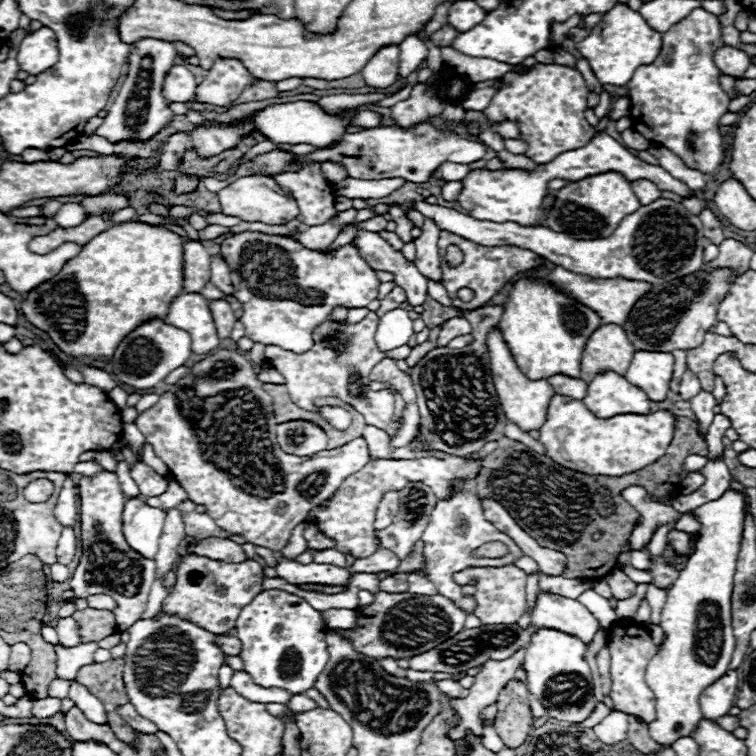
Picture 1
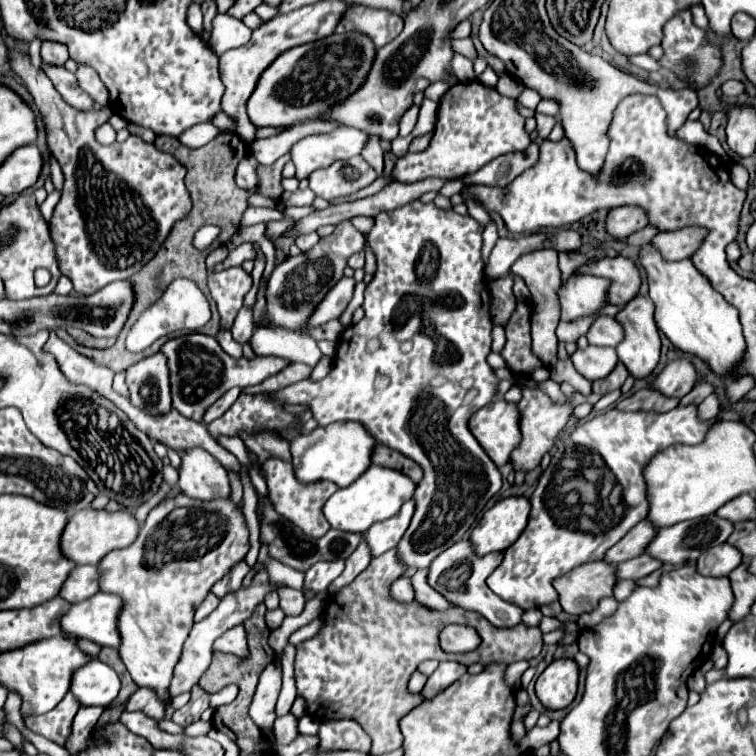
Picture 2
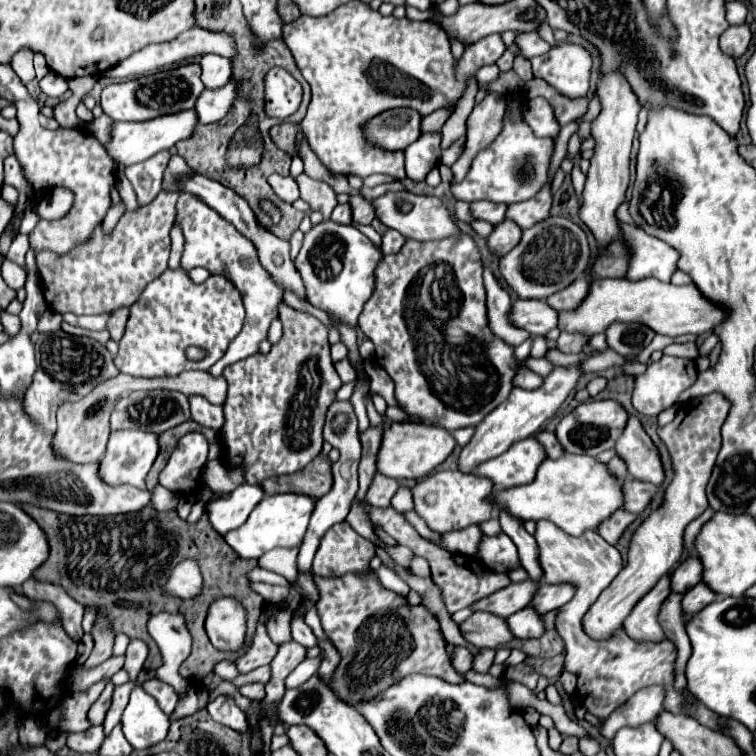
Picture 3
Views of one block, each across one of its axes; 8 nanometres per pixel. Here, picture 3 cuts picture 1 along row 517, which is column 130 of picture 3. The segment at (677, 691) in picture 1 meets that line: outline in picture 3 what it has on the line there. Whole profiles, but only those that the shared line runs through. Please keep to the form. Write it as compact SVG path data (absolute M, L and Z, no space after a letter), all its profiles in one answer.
M136 684L122 714L122 728L134 750L146 750L166 738L170 718L158 708L156 700Z

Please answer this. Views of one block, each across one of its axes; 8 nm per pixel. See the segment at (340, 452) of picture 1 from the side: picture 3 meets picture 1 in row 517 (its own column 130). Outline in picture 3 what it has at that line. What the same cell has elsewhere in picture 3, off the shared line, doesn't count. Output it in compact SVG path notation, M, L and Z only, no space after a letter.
M160 190L160 194L146 206L138 206L136 210L128 210L122 214L118 224L110 234L104 232L102 224L94 228L92 238L88 242L82 242L74 246L66 256L54 256L52 252L40 252L36 256L38 270L40 270L40 288L48 302L48 308L60 314L72 312L78 316L84 314L110 314L118 308L130 308L138 296L144 292L146 284L156 280L166 268L168 268L168 254L170 254L170 230L174 226L176 216L176 202L178 192L166 192Z

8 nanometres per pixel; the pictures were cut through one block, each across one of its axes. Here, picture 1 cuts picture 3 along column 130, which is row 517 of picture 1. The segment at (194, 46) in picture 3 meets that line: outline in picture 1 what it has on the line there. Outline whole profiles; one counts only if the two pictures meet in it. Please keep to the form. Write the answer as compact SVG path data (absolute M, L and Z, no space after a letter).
M66 478L58 504L54 508L54 516L62 526L74 526L78 522L78 488L72 478Z

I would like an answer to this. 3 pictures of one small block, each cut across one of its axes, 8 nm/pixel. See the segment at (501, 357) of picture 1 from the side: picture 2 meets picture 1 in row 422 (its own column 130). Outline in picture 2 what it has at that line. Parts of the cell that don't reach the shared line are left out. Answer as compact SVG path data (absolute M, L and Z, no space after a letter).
M86 508L82 512L76 512L74 516L70 516L66 528L62 530L62 552L68 560L74 560L74 564L82 566L82 564L98 564L108 552L118 550L118 548L126 548L128 544L134 542L134 538L138 536L140 524L136 522L134 514L130 512L106 512L106 510L94 510L94 508Z

